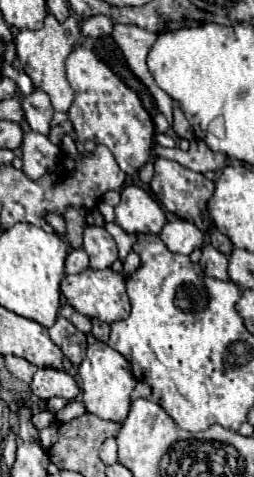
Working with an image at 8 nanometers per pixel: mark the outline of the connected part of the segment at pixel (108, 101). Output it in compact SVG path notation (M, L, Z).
M80 44L70 52L70 56L66 58L66 76L76 94L70 106L70 122L74 124L70 138L74 142L92 140L96 144L104 144L112 148L112 154L118 160L118 166L126 174L138 172L152 156L176 160L178 164L194 172L200 172L200 174L216 172L222 166L226 166L224 154L212 152L204 142L198 142L198 140L192 140L190 150L186 152L166 150L162 146L156 146L154 144L154 122L150 114L144 110L136 92L130 90L88 46Z

